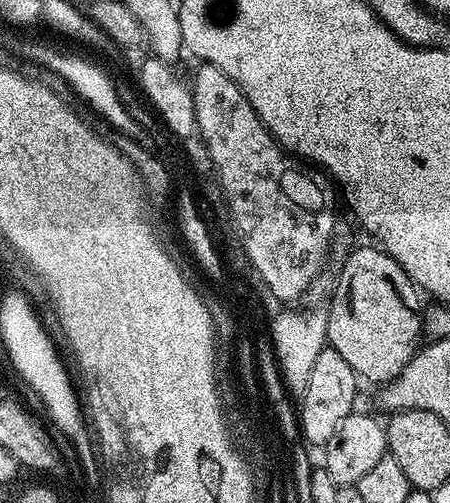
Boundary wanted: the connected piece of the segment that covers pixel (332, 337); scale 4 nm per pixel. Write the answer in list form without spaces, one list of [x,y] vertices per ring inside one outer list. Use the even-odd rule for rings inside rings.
[[[371,244],[372,246],[360,246],[356,251],[353,249],[351,253],[344,259],[344,267],[340,270],[340,279],[336,282],[336,291],[332,294],[332,303],[327,303],[327,316],[328,316],[328,337],[327,345],[331,349],[338,352],[338,356],[342,356],[342,360],[346,360],[346,364],[350,364],[350,368],[361,379],[364,378],[368,382],[378,382],[377,384],[387,384],[400,377],[403,370],[411,360],[418,353],[418,347],[421,345],[420,338],[422,339],[422,331],[424,328],[424,319],[422,317],[422,306],[420,310],[420,298],[422,299],[421,291],[418,289],[415,282],[410,280],[410,276],[398,264],[398,260],[394,260],[386,253],[386,251],[379,245]]]

